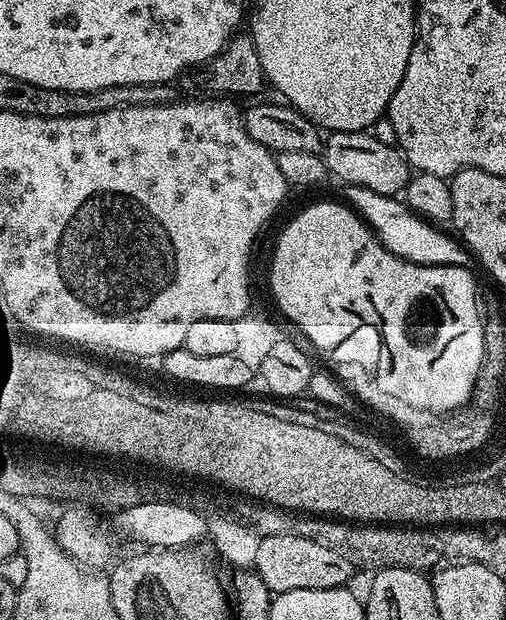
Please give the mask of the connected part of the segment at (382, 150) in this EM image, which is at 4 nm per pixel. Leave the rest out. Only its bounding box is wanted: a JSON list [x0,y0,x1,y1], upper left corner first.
[322,132,410,196]

